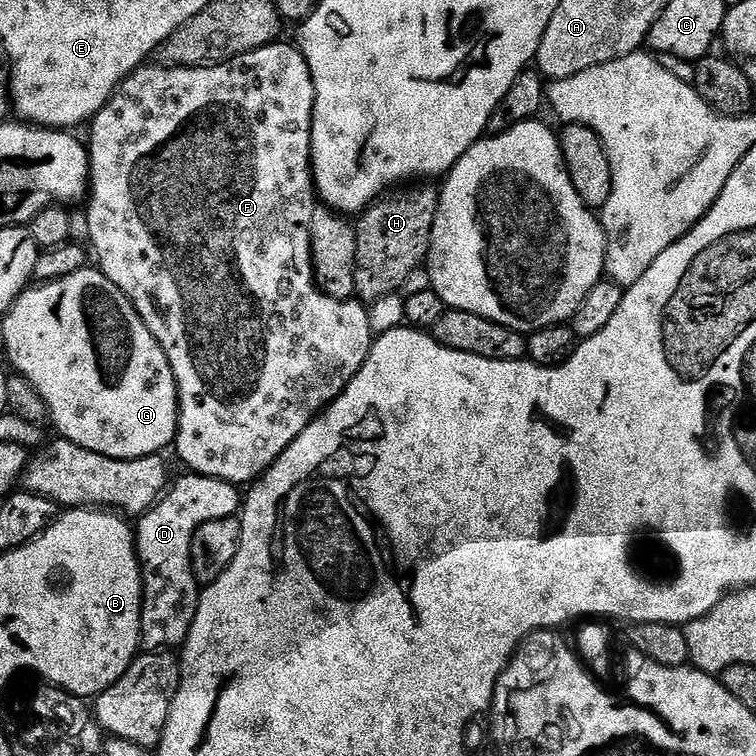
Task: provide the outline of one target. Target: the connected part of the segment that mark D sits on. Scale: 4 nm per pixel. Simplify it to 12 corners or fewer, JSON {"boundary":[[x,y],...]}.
{"boundary":[[184,474],[134,532],[140,644],[181,647],[200,583],[192,535],[242,492]]}

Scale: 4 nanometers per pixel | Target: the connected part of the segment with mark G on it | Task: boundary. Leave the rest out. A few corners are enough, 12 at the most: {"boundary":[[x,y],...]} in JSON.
{"boundary":[[99,267],[29,287],[4,352],[63,439],[176,438],[174,370]]}

